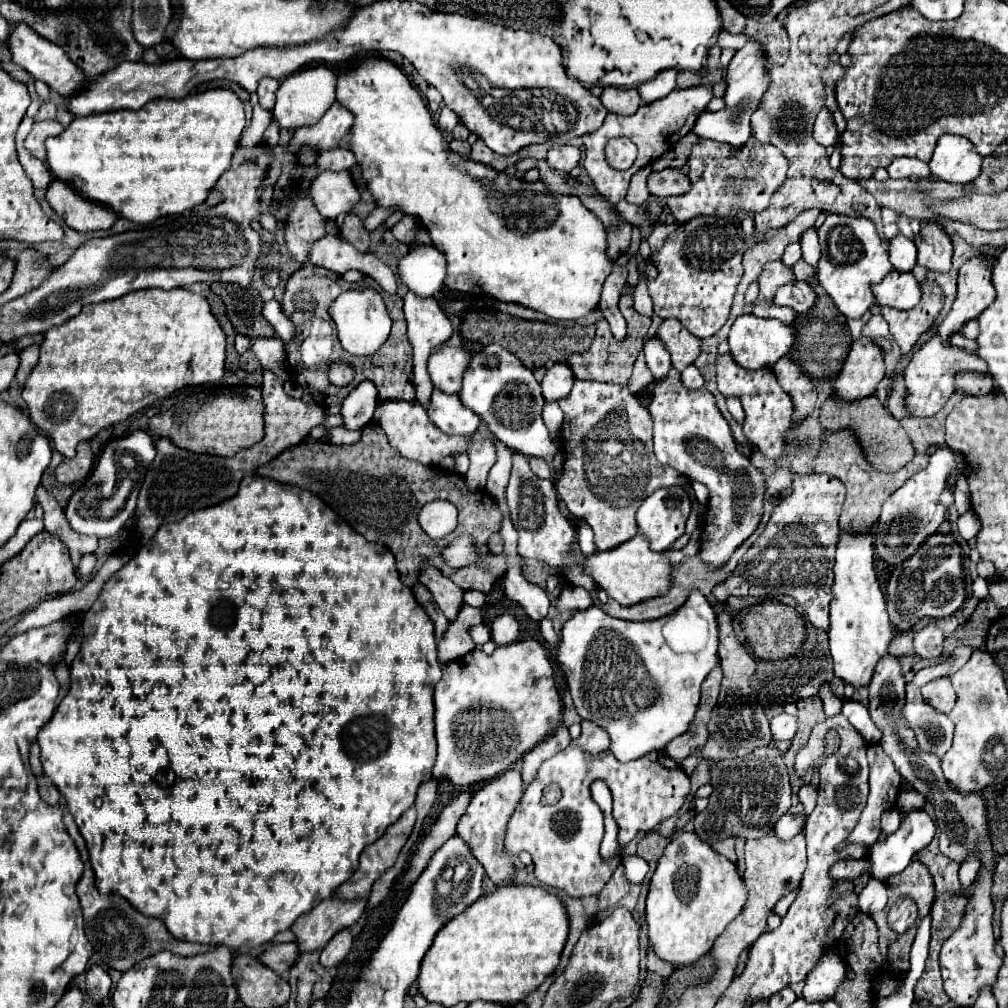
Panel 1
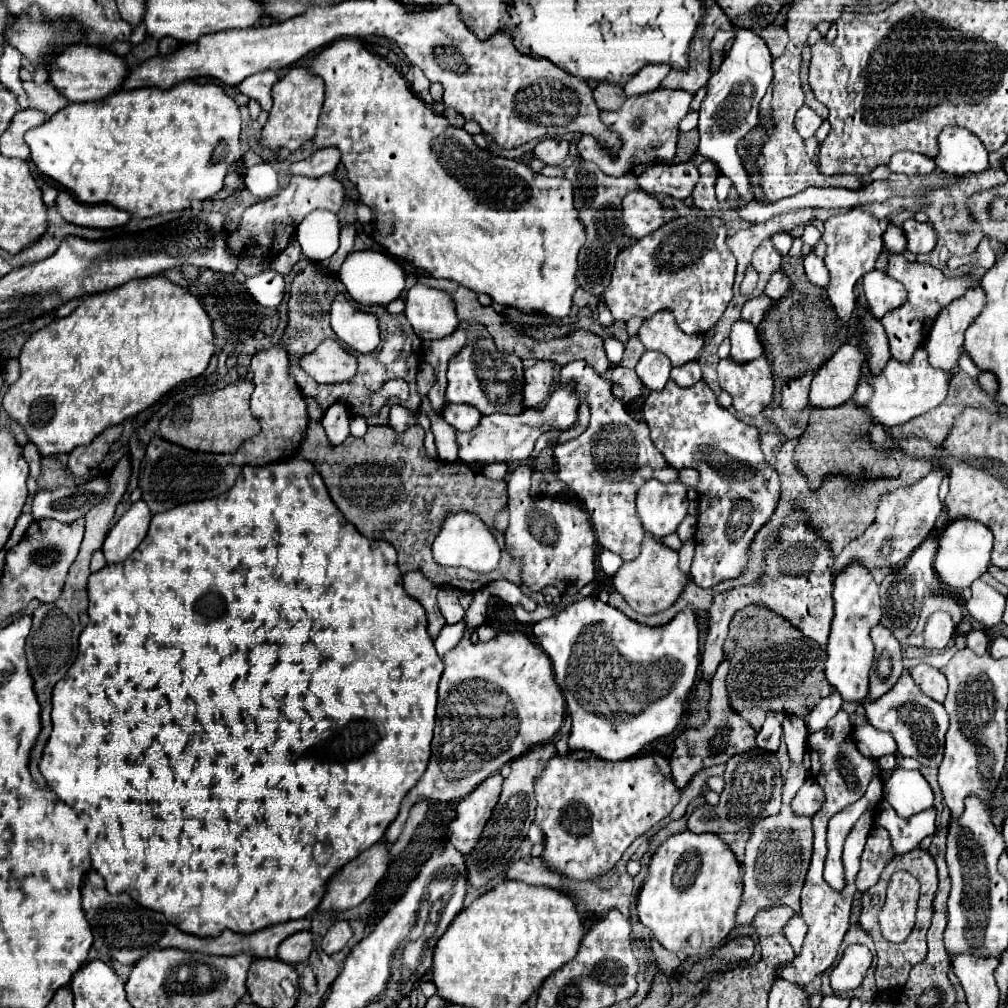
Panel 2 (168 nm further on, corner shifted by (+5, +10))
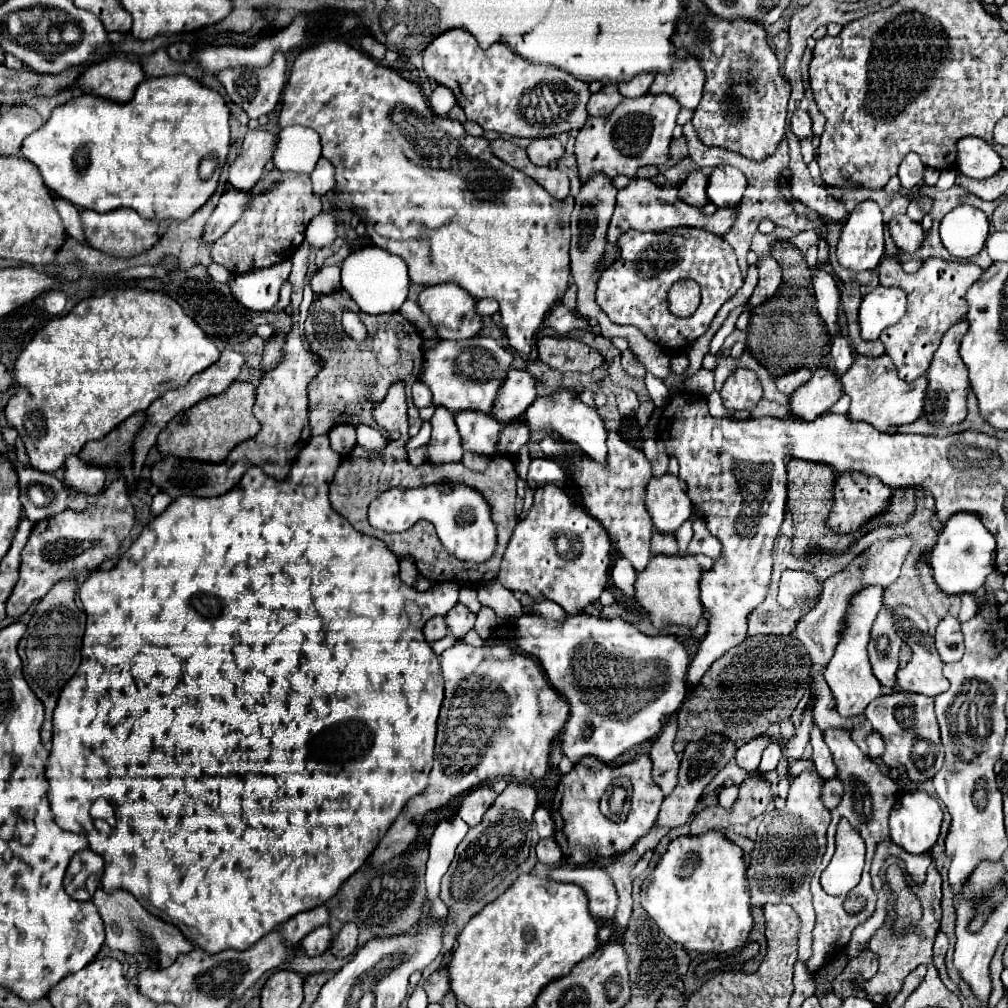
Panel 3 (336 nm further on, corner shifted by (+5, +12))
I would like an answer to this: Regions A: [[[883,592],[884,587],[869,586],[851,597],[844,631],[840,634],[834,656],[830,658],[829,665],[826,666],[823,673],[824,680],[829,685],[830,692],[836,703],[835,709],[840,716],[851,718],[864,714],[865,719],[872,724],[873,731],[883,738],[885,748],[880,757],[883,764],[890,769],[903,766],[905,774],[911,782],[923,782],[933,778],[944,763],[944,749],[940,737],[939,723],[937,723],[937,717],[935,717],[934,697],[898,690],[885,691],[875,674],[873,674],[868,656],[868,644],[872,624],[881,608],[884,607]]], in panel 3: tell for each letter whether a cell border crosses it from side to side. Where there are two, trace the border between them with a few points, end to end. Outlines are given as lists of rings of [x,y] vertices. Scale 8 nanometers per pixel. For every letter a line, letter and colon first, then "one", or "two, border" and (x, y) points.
A: two, border (886, 691), (878, 695), (865, 708), (864, 713)

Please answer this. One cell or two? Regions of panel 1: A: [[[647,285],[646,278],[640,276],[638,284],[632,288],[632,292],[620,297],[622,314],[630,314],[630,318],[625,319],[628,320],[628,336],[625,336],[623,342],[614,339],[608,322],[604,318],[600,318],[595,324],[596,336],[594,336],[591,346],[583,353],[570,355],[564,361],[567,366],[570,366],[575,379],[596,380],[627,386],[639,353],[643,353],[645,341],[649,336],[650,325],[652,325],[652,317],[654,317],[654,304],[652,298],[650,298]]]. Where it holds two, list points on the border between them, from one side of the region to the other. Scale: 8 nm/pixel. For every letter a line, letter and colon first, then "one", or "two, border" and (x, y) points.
A: two, border (632, 292), (632, 306), (639, 313), (651, 318)

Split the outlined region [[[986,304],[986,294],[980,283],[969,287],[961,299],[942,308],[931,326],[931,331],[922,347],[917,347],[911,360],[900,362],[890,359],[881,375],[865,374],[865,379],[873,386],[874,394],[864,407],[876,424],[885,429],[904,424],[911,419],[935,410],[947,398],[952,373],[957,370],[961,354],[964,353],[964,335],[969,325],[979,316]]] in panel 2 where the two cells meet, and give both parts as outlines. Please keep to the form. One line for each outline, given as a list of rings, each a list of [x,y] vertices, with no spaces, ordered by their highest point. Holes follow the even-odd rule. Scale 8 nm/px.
[[[980,283],[974,287],[969,287],[968,291],[961,299],[953,300],[953,302],[945,308],[942,308],[937,318],[928,332],[923,346],[928,355],[928,364],[934,368],[945,369],[946,372],[954,373],[957,370],[958,362],[961,354],[964,353],[964,335],[969,325],[979,316],[981,310],[986,304],[986,294]]]
[[[917,347],[911,360],[900,362],[890,359],[881,375],[865,374],[865,379],[873,386],[874,394],[864,407],[870,412],[870,417],[876,424],[885,429],[904,424],[911,419],[935,410],[947,398],[952,373],[942,368],[934,368],[928,364],[928,355],[924,348]]]

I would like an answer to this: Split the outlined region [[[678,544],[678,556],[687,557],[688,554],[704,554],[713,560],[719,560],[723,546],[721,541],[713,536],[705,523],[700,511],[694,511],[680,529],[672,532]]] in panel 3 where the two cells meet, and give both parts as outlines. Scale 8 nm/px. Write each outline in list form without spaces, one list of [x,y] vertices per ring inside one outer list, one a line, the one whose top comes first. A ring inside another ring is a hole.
[[[695,510],[690,519],[694,534],[688,546],[688,553],[694,557],[696,554],[704,554],[715,561],[719,560],[723,546],[721,541],[707,530],[705,519],[703,519],[700,511]]]
[[[688,519],[680,529],[675,530],[672,532],[673,536],[675,536],[675,540],[677,540],[678,544],[678,556],[687,557],[688,553],[688,546],[693,538],[693,527],[691,519]]]

